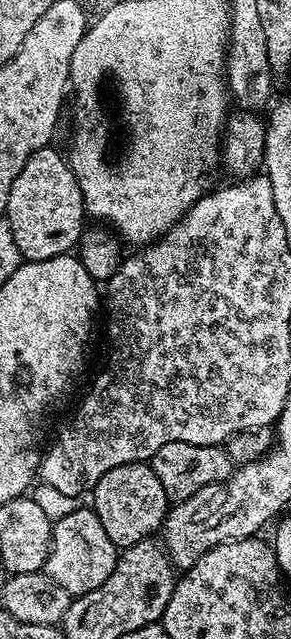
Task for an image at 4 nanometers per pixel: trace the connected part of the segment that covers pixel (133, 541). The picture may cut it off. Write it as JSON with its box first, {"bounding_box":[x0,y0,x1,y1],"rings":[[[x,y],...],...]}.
{"bounding_box":[90,462,169,548],"rings":[[[147,462],[121,464],[121,468],[113,468],[97,480],[94,490],[90,491],[90,505],[95,511],[97,520],[101,520],[101,528],[113,540],[117,548],[136,546],[138,542],[148,541],[151,534],[160,529],[163,519],[169,514],[169,499],[165,488],[161,488],[161,480],[157,480],[157,472]]]}

